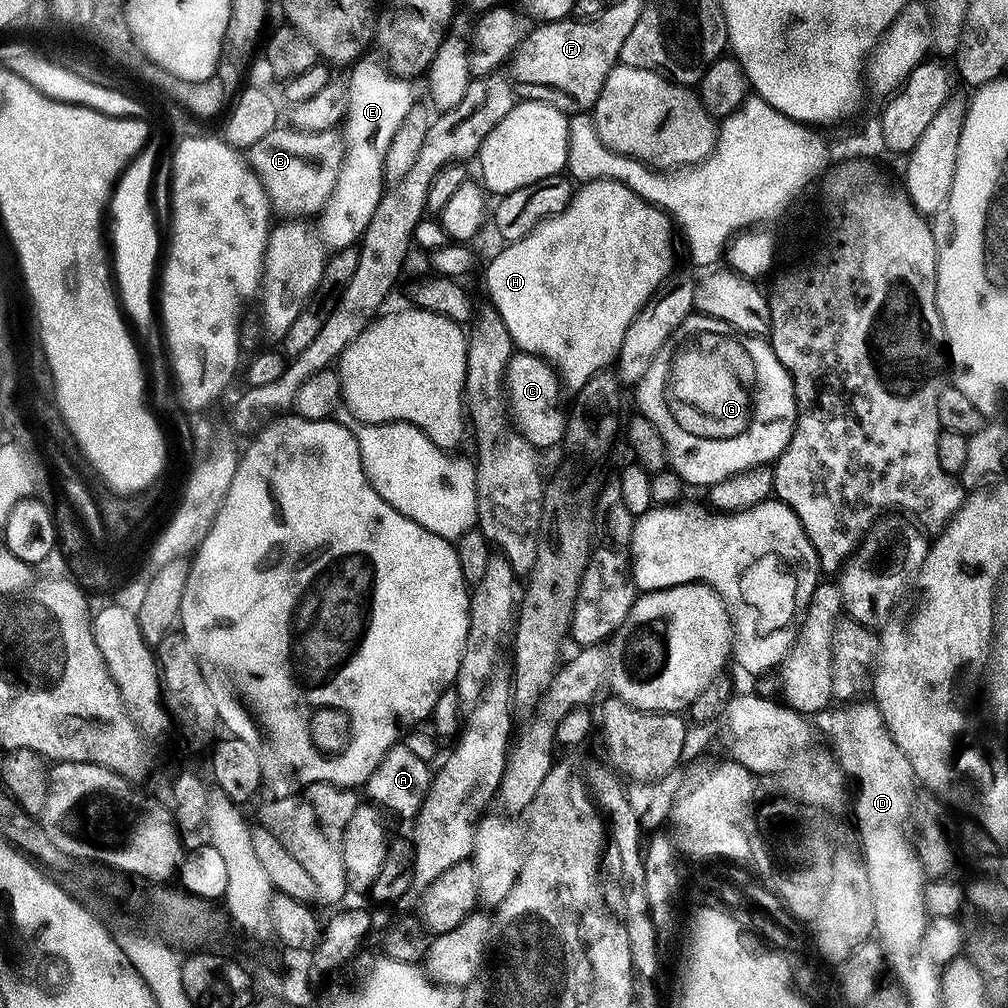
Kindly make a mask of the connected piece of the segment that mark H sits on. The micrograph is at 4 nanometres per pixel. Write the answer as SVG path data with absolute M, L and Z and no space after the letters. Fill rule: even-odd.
M590 180L581 183L572 193L572 200L558 214L546 218L538 226L534 226L522 237L521 240L513 240L503 245L504 249L493 258L484 272L484 288L488 291L487 303L496 309L497 315L506 326L513 345L521 352L529 352L540 356L550 365L559 377L561 385L570 390L569 393L578 393L586 385L586 382L597 372L603 371L611 365L618 354L618 346L622 342L622 334L626 334L626 326L640 312L641 307L653 294L669 279L672 268L672 259L676 252L672 249L672 232L674 236L673 221L660 208L655 208L650 202L646 202L634 190L627 188L617 180Z

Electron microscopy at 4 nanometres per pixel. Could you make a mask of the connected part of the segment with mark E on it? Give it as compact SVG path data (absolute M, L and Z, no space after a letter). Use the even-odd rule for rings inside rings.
M368 59L357 60L351 65L349 72L352 73L346 76L343 156L333 192L314 224L320 243L328 250L355 245L363 237L366 226L370 226L370 218L374 218L374 210L378 210L378 202L386 187L384 159L390 138L394 136L394 130L398 130L402 118L414 107L412 88L408 85L411 83L405 77L397 76L379 59Z

